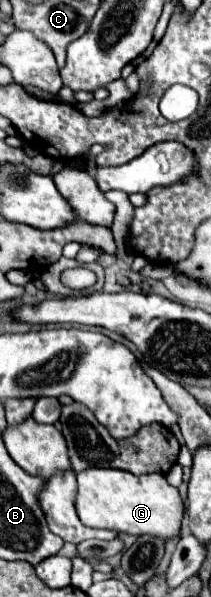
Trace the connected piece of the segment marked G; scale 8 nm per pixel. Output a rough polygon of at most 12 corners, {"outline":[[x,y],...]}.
{"outline":[[162,474],[78,476],[84,526],[178,538],[186,506]]}

